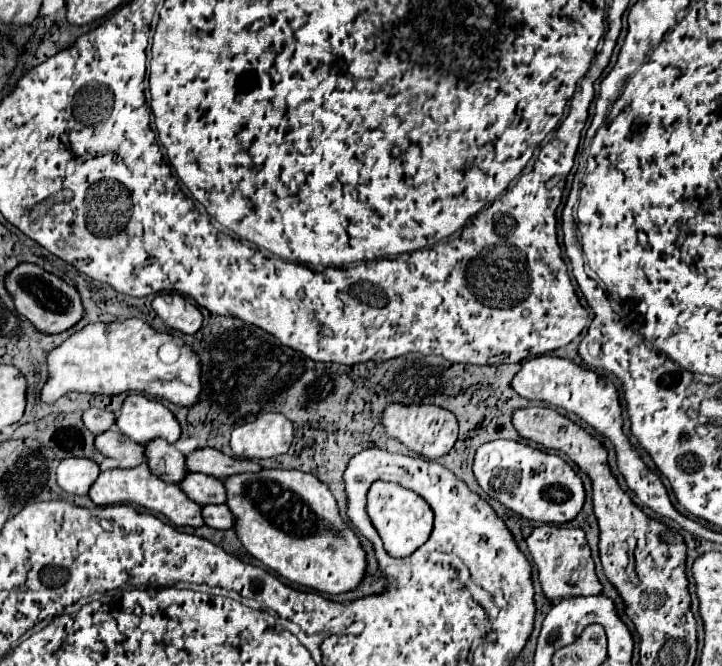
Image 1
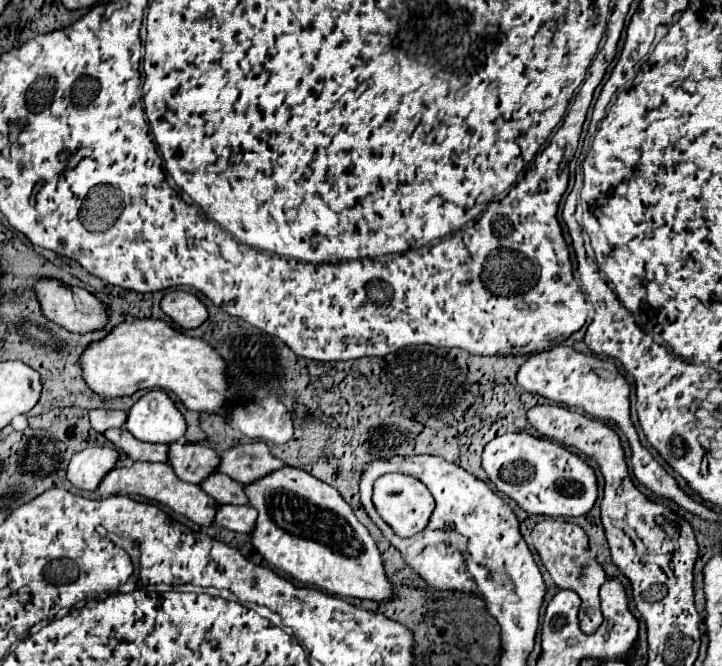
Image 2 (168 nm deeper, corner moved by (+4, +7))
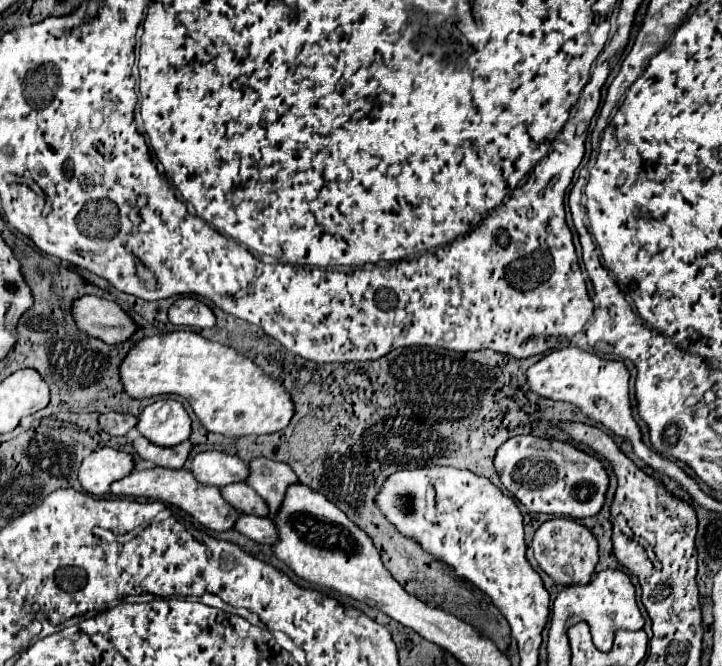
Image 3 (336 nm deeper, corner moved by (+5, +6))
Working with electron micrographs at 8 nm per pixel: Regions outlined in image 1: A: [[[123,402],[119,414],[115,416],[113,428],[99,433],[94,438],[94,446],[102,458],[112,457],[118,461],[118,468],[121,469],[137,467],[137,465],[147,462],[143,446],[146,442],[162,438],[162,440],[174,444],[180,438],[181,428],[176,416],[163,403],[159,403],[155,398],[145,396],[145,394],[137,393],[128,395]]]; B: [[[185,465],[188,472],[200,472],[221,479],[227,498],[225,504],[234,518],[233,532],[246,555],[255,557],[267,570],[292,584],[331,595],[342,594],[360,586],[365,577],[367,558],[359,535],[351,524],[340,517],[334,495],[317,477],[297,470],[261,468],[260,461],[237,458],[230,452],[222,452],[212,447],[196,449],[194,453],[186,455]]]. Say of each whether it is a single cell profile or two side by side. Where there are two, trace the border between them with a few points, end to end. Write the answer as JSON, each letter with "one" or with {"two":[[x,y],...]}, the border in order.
{"A":{"two":[[113,428],[115,427],[142,446]]},"B":{"two":[[261,468],[254,472],[237,472],[221,479]]}}

